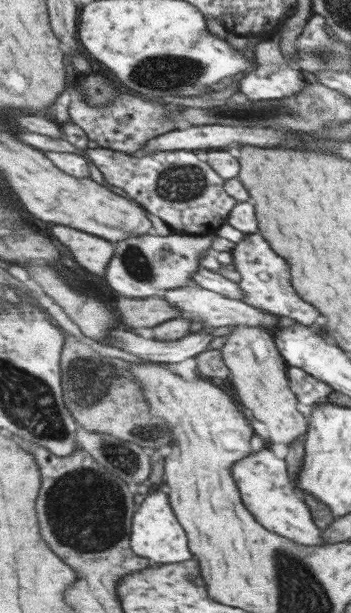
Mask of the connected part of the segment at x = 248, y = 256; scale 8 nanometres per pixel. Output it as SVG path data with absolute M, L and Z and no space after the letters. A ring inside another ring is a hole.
M260 233L245 234L229 252L232 257L231 263L239 273L240 280L237 286L241 289L241 300L246 305L290 318L292 322L298 322L303 326L310 325L318 317L319 310L302 300L290 284L291 274L287 260L280 257Z

